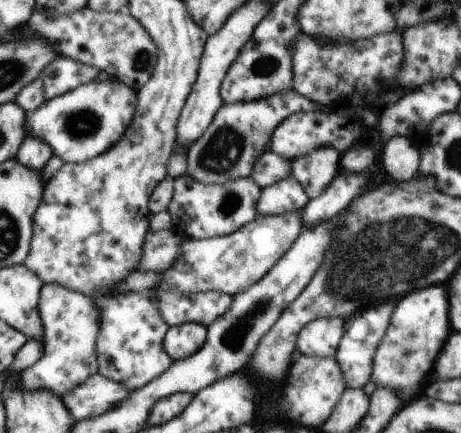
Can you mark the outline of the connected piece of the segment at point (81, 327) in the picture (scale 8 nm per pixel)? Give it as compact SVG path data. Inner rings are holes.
M43 283L38 303L43 322L45 354L31 367L20 372L21 387L27 391L48 388L55 395L64 396L70 388L82 384L88 376L98 372L96 338L100 332L100 312L92 297L66 288L58 283Z

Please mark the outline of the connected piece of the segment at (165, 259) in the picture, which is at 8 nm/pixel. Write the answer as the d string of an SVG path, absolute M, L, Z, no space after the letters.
M174 227L162 228L160 231L149 228L143 240L137 270L164 272L176 260L179 244L184 237L186 235Z

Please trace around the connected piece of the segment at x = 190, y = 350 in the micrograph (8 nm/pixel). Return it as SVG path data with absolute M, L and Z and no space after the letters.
M184 323L169 327L163 340L166 354L173 361L185 359L202 348L207 339L207 328L200 323Z

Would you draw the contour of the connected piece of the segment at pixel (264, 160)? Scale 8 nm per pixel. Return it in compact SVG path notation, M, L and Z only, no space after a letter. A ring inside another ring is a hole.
M266 150L256 159L251 177L261 189L293 177L291 160L274 151Z

